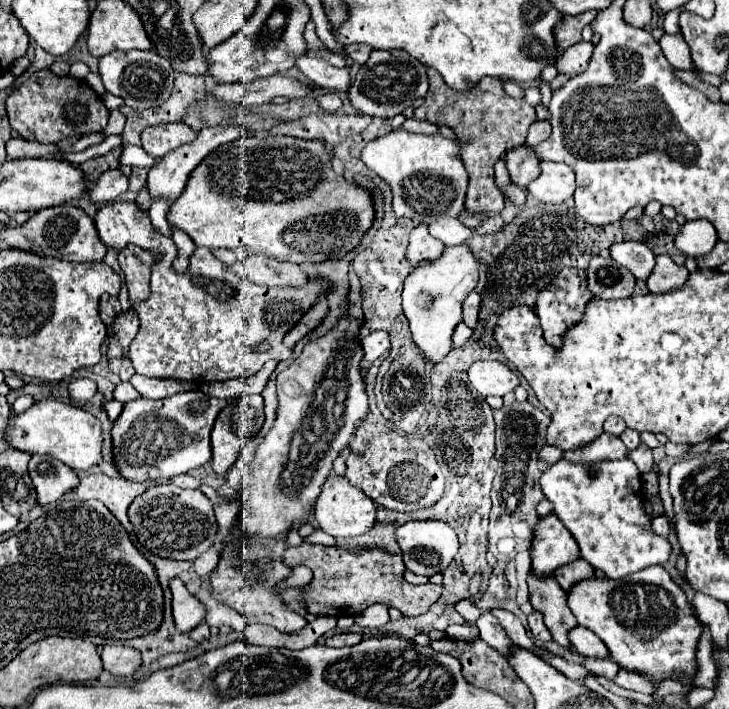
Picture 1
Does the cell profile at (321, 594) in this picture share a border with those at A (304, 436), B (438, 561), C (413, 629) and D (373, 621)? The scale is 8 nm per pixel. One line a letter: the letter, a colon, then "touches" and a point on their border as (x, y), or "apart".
A: touches (282, 558)
B: touches (403, 560)
C: touches (420, 614)
D: touches (372, 604)

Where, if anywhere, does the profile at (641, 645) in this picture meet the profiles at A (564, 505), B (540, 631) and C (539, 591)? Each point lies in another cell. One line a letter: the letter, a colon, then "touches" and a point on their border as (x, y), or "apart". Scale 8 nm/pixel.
A: touches (634, 572)
B: apart
C: touches (570, 610)

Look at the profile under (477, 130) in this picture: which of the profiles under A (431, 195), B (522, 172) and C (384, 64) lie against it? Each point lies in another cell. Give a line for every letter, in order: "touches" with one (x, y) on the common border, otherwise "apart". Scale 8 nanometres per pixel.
A: touches (467, 174)
B: touches (514, 147)
C: touches (428, 85)

